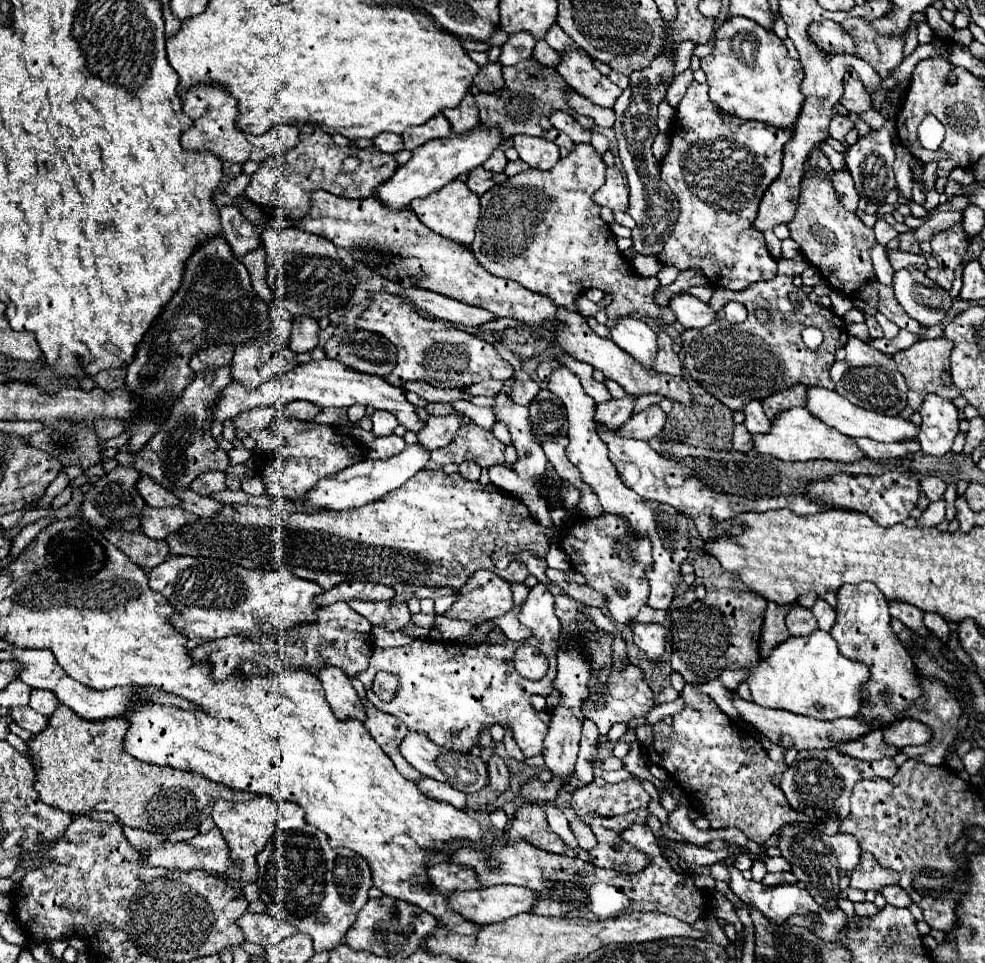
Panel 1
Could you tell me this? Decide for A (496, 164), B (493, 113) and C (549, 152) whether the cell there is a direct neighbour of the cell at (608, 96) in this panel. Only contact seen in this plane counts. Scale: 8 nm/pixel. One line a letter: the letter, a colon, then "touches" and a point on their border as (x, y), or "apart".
A: apart
B: touches (562, 77)
C: apart

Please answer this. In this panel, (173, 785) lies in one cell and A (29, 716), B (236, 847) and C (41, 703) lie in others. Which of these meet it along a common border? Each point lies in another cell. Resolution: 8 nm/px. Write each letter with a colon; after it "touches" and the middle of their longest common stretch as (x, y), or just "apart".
A: touches (44, 729)
B: touches (229, 800)
C: touches (54, 711)

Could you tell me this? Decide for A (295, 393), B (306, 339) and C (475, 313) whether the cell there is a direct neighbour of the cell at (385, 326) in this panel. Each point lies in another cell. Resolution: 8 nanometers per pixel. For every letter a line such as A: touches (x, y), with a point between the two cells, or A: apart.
A: touches (392, 384)
B: apart
C: touches (427, 314)

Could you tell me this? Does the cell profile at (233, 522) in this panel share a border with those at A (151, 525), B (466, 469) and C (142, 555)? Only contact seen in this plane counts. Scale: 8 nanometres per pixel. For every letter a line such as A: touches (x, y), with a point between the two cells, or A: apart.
A: touches (181, 528)
B: touches (466, 478)
C: touches (168, 545)

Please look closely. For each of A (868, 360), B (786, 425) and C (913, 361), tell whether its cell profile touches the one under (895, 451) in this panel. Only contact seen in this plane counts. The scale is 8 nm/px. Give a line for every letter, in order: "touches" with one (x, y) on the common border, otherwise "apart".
A: apart
B: touches (858, 446)
C: apart

